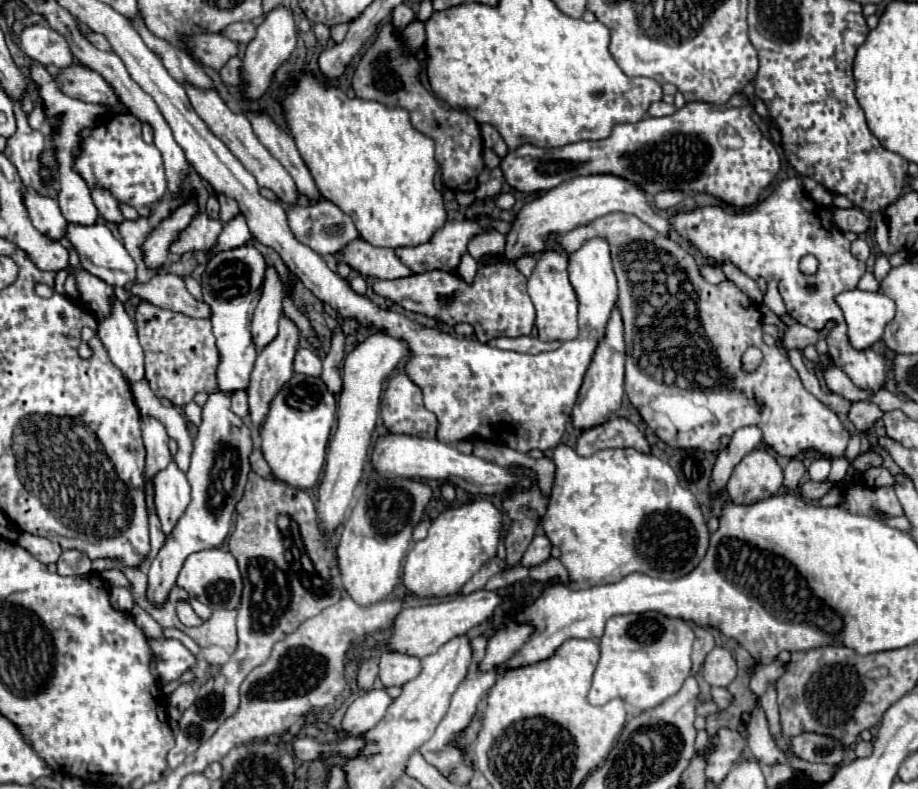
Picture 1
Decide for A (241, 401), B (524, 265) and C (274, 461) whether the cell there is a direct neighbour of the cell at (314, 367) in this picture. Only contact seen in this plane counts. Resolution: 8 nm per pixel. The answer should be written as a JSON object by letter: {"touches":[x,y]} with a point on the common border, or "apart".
{"A":"apart","B":"apart","C":{"touches":[306,374]}}

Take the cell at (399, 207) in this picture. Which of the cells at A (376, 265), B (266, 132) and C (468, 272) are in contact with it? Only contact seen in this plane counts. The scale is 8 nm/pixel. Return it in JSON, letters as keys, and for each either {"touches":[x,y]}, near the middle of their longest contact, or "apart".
{"A":{"touches":[374,244]},"B":{"touches":[305,163]},"C":"apart"}

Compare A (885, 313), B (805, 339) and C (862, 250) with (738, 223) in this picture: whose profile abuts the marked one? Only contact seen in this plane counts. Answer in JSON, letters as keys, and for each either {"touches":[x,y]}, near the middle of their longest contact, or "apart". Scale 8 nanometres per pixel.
{"A":{"touches":[846,322]},"B":{"touches":[803,324]},"C":{"touches":[853,254]}}

